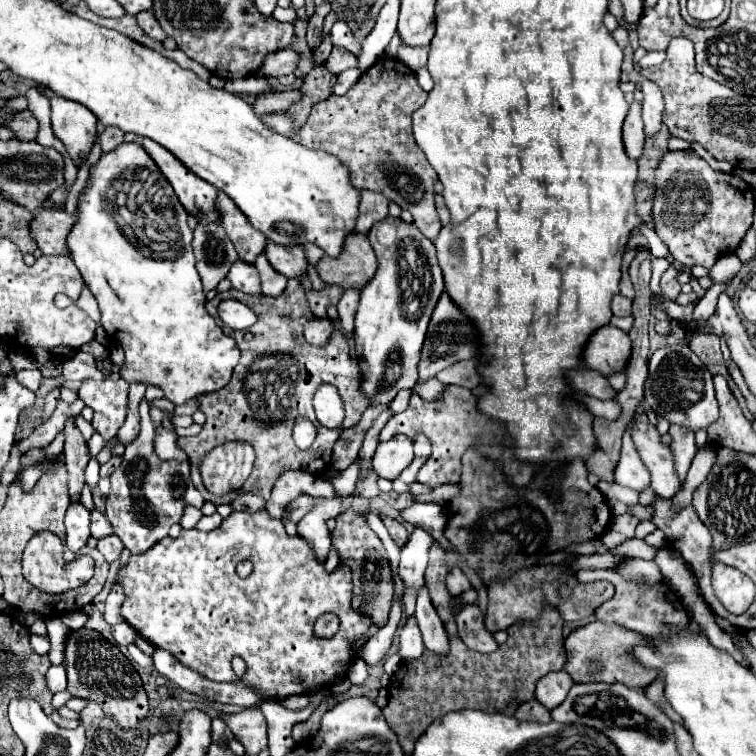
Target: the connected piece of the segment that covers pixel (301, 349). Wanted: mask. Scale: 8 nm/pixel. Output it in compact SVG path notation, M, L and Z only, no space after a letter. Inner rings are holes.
M299 286L299 294L295 294L295 296L289 296L287 292L283 292L277 298L265 296L265 294L251 296L251 294L245 294L241 290L231 288L231 290L223 292L223 294L217 294L213 300L207 300L207 304L205 304L207 312L217 320L219 326L223 326L223 324L219 322L217 306L223 300L227 300L227 298L245 300L245 304L257 314L255 326L271 326L271 334L269 334L271 338L267 340L267 346L263 346L265 336L267 336L267 334L263 334L263 330L257 330L257 334L255 332L229 332L229 336L233 336L237 340L237 346L241 350L239 366L233 372L231 382L223 390L199 396L199 410L205 414L205 424L203 424L201 432L197 436L177 438L179 448L183 448L187 452L187 456L189 456L189 462L191 462L191 480L197 484L197 488L203 494L205 500L211 500L213 494L209 494L205 490L199 466L201 466L203 458L215 446L219 446L223 442L229 442L229 440L247 440L247 442L251 442L251 446L255 448L255 464L253 464L251 476L245 480L243 490L255 492L255 494L263 496L265 500L269 500L269 494L271 494L275 478L283 470L287 470L287 468L301 468L301 470L311 472L313 476L325 476L325 472L331 466L331 462L329 462L331 448L333 448L335 440L339 438L341 430L355 426L359 422L361 414L371 404L371 398L361 388L363 376L361 376L359 358L351 356L351 352L349 352L351 348L349 348L347 336L341 330L335 328L333 334L331 334L331 338L329 338L329 342L325 346L313 346L313 344L305 342L303 326L309 320L313 320L313 312L311 312L311 308L307 304L307 298L305 298L305 292L303 292L301 286ZM249 336L251 336L251 344L247 344ZM249 346L251 348L259 346L261 352L265 354L259 360L259 368L261 368L261 372L265 372L265 380L261 380L261 382L255 380L255 384L253 384L255 388L251 392L247 392L247 382L245 382L245 376L243 376L245 368L251 368L251 364L255 360L255 352L249 350ZM267 364L269 364L269 370L267 370ZM323 382L337 386L339 394L341 394L341 398L345 402L345 420L343 420L343 426L337 428L337 430L325 428L315 418L315 412L313 412L311 400L313 400L315 390ZM299 414L311 418L311 422L317 426L317 438L311 444L311 448L307 448L307 450L297 448L295 442L293 442L293 438L291 438L293 420Z

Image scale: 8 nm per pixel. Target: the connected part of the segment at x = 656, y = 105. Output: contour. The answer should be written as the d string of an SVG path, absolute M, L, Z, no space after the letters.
M635 76L635 82L639 84L641 92L645 94L643 98L643 122L645 122L645 134L651 136L659 132L661 128L661 112L663 112L663 96L657 84L651 80L645 80L641 76Z

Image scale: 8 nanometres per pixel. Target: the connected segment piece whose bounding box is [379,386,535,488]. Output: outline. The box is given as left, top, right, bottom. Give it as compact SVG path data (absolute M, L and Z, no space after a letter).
M451 386L443 394L443 398L439 402L433 402L433 404L421 400L413 392L407 410L401 414L395 414L385 424L385 428L381 430L379 435L379 441L387 441L395 434L405 434L409 438L415 438L419 432L429 438L429 442L433 446L433 454L427 458L425 466L419 470L417 480L423 484L429 484L431 488L447 484L447 482L459 482L459 478L461 478L461 456L463 456L463 450L467 450L467 446L471 446L471 444L477 446L479 450L483 446L487 446L491 452L489 456L505 464L505 470L511 474L511 480L515 482L515 486L525 486L535 476L535 468L531 464L515 460L515 448L511 446L513 440L507 434L507 426L503 422L495 422L491 416L479 412L477 398L467 388Z

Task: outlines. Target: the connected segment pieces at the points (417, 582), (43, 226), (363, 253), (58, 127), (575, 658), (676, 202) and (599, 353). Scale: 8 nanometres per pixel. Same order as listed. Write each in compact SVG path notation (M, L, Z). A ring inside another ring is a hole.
M415 528L411 532L409 540L401 548L401 562L399 562L399 576L403 578L405 586L419 588L421 584L425 584L423 572L429 562L429 550L435 544L439 544L439 542L433 540L425 530Z
M43 208L29 222L29 234L45 256L67 254L65 238L67 238L67 230L71 230L73 224L75 224L75 216L67 214L65 210Z
M351 232L343 242L339 258L323 256L315 268L325 284L363 288L377 270L377 258L369 238L365 234Z
M47 92L51 100L51 122L55 136L67 146L73 162L81 156L87 156L95 138L97 138L97 118L79 102L59 98L57 94Z
M591 622L583 628L573 630L563 646L565 646L565 672L573 678L573 682L621 682L629 688L637 688L643 690L645 686L649 686L657 674L655 670L643 670L637 662L633 662L633 658L629 656L629 650L637 644L647 642L647 638L643 638L641 634L635 634L631 630L623 630L621 626L607 626L601 622Z
M693 150L665 152L655 168L653 224L671 256L687 266L711 268L719 256L733 254L751 228L753 188L733 174L715 172Z
M605 324L589 336L583 348L581 364L607 376L623 370L629 354L631 354L631 342L627 332L611 324Z

